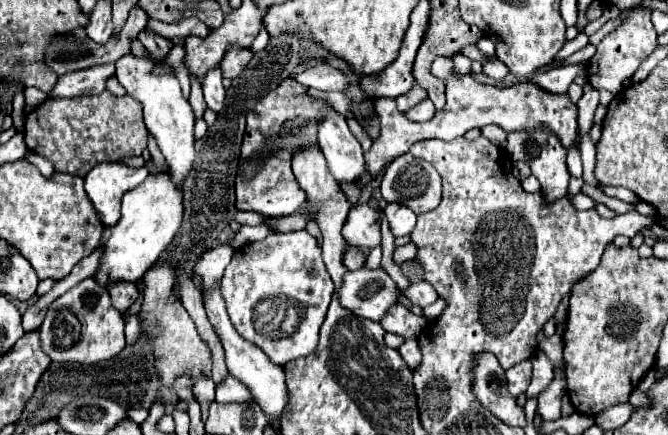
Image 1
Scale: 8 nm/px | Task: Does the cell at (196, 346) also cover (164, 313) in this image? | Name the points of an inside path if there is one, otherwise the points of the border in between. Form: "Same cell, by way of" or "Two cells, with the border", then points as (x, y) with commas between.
Same cell, by way of (182, 333)

